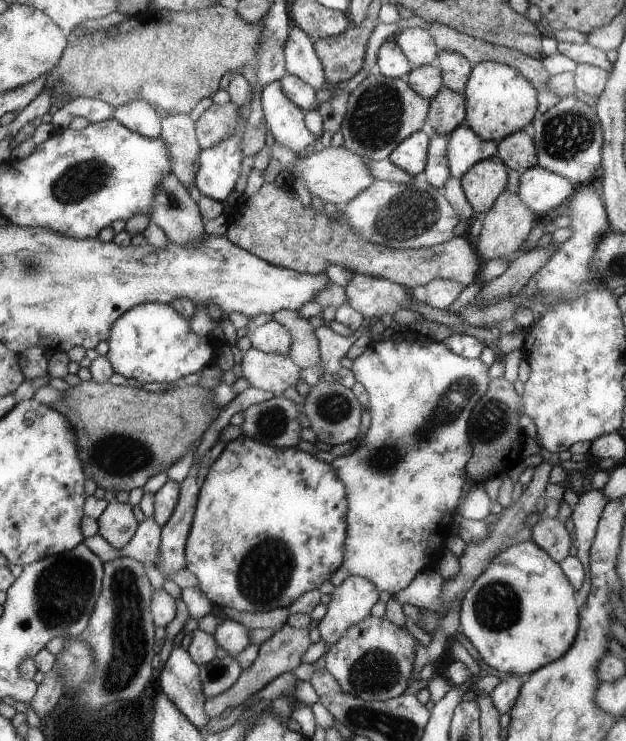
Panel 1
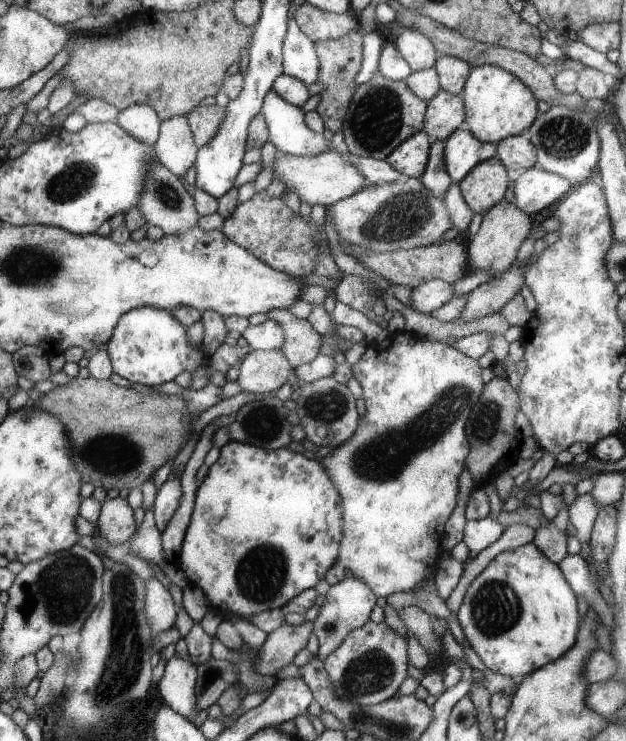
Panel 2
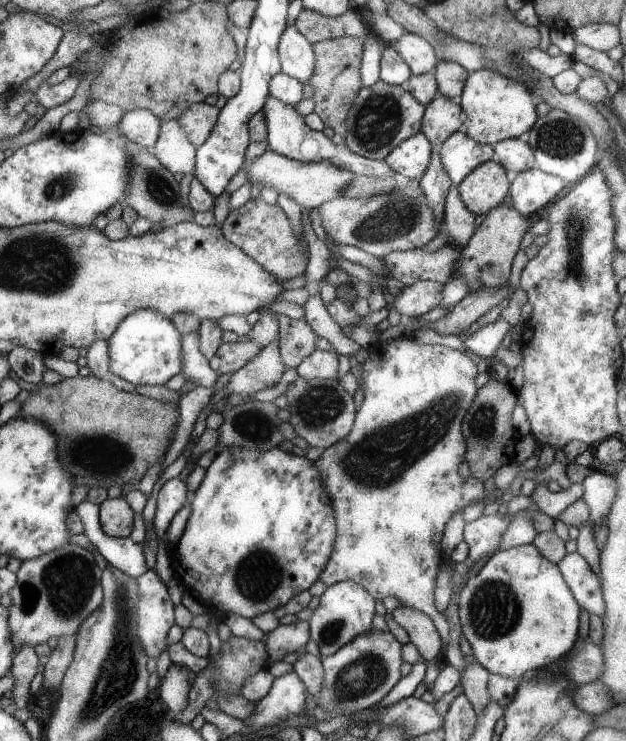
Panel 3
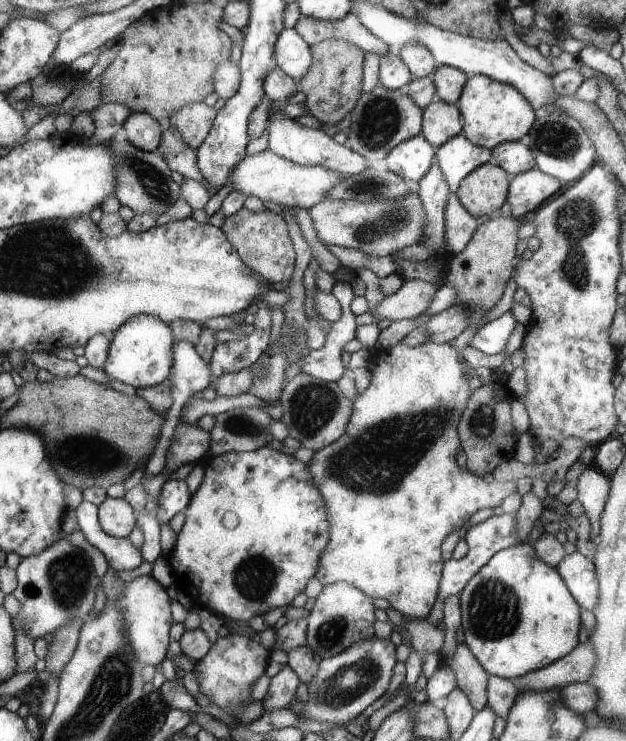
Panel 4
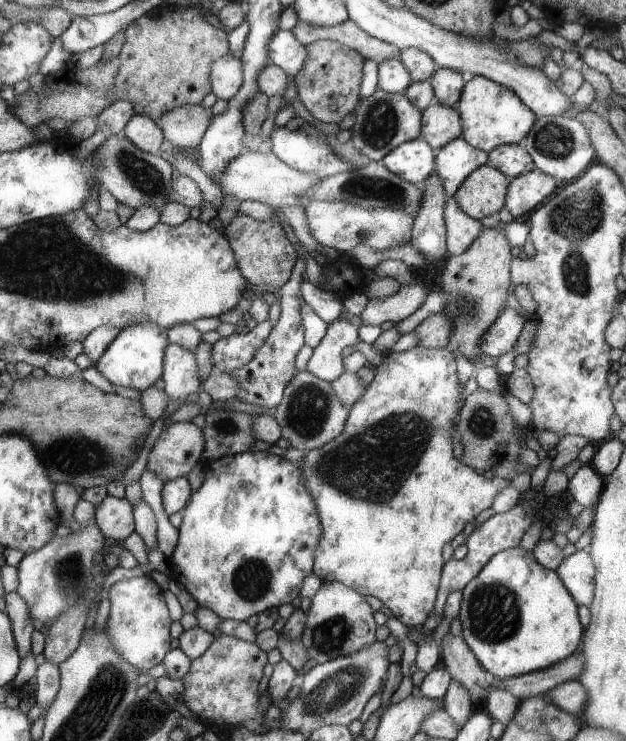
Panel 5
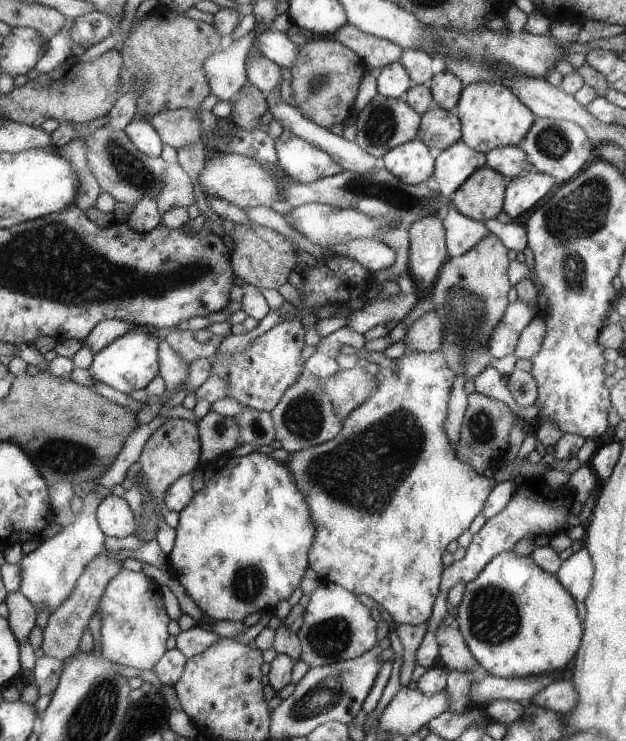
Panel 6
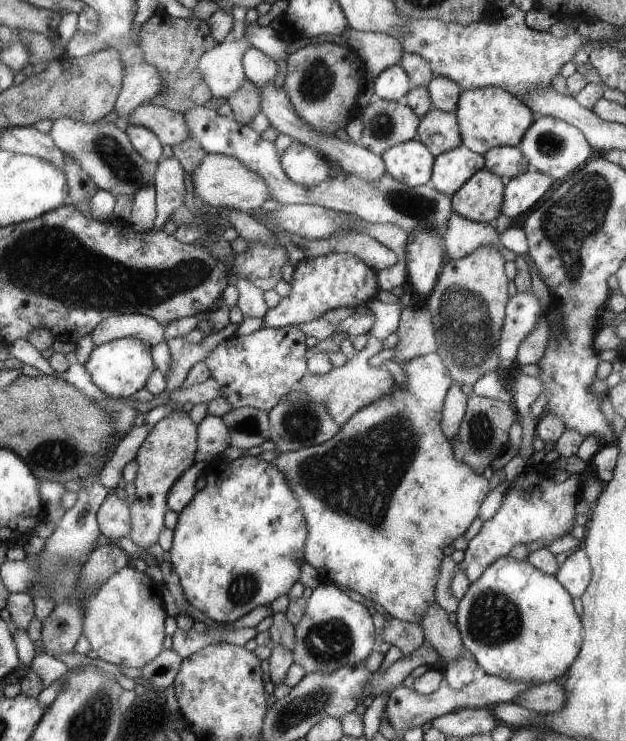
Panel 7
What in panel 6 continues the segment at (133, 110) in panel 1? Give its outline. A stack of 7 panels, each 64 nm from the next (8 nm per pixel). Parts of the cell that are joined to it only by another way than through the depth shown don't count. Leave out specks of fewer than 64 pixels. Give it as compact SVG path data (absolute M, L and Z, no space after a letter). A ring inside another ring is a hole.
M136 116L123 131L140 152L150 157L160 157L165 144L148 120Z

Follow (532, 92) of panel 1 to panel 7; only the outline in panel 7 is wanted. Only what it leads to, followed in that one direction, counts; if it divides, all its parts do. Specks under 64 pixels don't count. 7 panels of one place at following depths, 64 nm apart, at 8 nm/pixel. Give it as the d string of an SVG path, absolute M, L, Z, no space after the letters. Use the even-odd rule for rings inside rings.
M500 86L463 90L453 113L457 115L457 120L460 123L462 145L481 155L485 155L494 147L520 145L522 137L534 122L530 107Z

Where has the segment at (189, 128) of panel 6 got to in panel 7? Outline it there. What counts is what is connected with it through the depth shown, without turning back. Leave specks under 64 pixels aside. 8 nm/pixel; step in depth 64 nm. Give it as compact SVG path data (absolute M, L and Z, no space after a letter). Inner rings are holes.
M142 103L132 112L132 116L128 116L130 124L150 128L160 138L163 146L168 144L173 148L190 138L183 112L174 112L163 106Z

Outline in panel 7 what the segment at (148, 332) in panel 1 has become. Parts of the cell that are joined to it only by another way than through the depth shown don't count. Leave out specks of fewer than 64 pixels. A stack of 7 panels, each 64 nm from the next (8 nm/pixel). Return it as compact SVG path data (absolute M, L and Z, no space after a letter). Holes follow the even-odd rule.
M124 337L95 346L84 366L85 371L90 374L92 382L104 394L118 396L118 398L134 396L138 390L145 388L149 377L156 370L156 364L153 360L153 347L132 337Z

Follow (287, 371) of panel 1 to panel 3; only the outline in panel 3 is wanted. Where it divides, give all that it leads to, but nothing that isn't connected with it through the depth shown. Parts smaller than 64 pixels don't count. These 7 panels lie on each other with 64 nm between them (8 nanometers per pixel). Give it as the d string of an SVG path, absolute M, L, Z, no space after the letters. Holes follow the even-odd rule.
M272 340L272 344L261 349L248 360L248 364L233 373L225 385L226 390L230 394L252 395L277 386L286 369L278 344L279 340Z

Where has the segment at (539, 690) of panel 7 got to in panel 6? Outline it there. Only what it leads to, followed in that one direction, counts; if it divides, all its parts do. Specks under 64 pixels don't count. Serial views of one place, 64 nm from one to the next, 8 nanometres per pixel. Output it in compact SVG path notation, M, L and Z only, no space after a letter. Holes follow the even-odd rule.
M569 675L552 682L546 688L542 688L530 701L531 704L536 704L540 708L554 710L554 712L560 712L560 714L568 714L568 712L576 710L574 708L576 702L578 702L578 692L576 692Z

